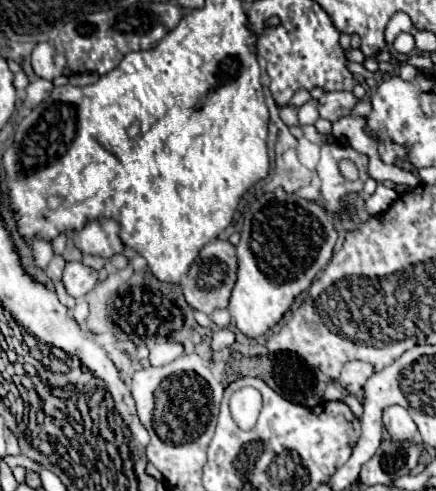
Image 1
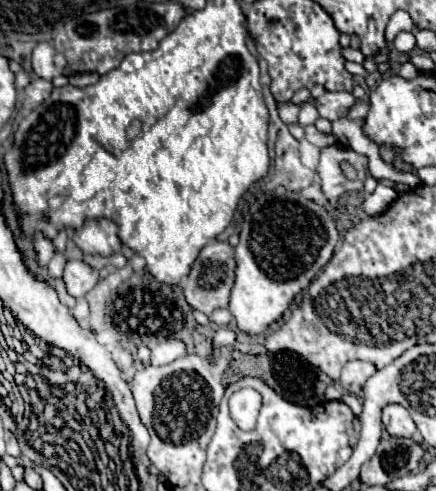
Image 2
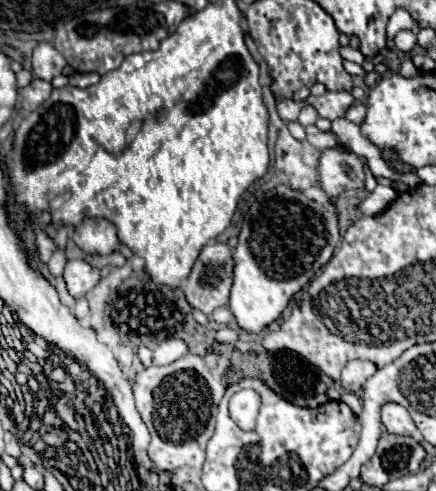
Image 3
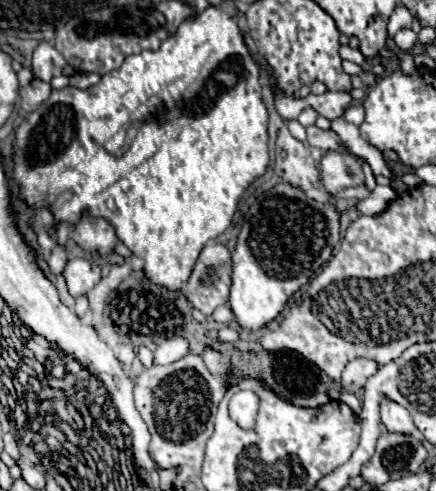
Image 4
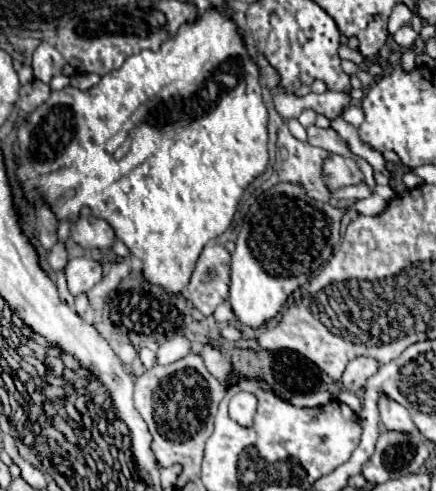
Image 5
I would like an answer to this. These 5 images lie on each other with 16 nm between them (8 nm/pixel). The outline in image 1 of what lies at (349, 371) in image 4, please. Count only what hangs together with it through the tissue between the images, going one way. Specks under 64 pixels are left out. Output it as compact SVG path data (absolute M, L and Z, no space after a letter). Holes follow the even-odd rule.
M354 360L354 362L344 364L338 382L340 382L340 386L342 386L350 396L356 396L356 398L358 398L358 396L362 396L362 388L364 388L366 380L368 380L372 374L374 374L374 372L372 372L372 368L368 368L368 364Z

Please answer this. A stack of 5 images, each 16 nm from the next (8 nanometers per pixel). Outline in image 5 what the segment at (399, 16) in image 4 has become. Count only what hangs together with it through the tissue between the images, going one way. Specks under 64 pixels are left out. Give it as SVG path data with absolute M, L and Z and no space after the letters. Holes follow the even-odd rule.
M396 4L394 12L390 16L390 22L388 22L388 34L392 36L398 28L410 26L410 24L412 24L412 12L404 4Z

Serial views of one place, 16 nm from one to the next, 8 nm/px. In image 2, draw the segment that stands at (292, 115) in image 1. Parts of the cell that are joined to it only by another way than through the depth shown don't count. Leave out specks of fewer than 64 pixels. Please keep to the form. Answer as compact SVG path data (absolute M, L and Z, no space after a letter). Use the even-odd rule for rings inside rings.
M286 102L286 104L278 104L278 110L280 110L280 118L284 124L296 124L298 122L300 106Z

